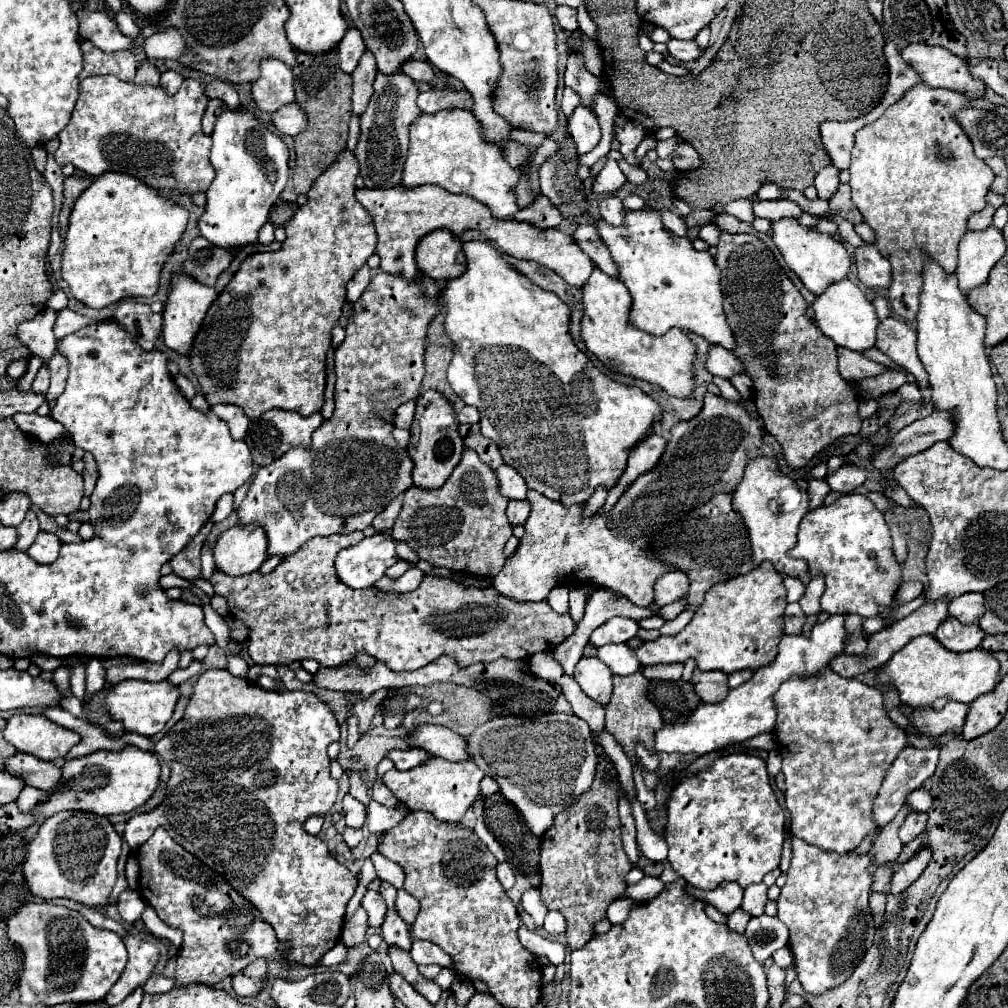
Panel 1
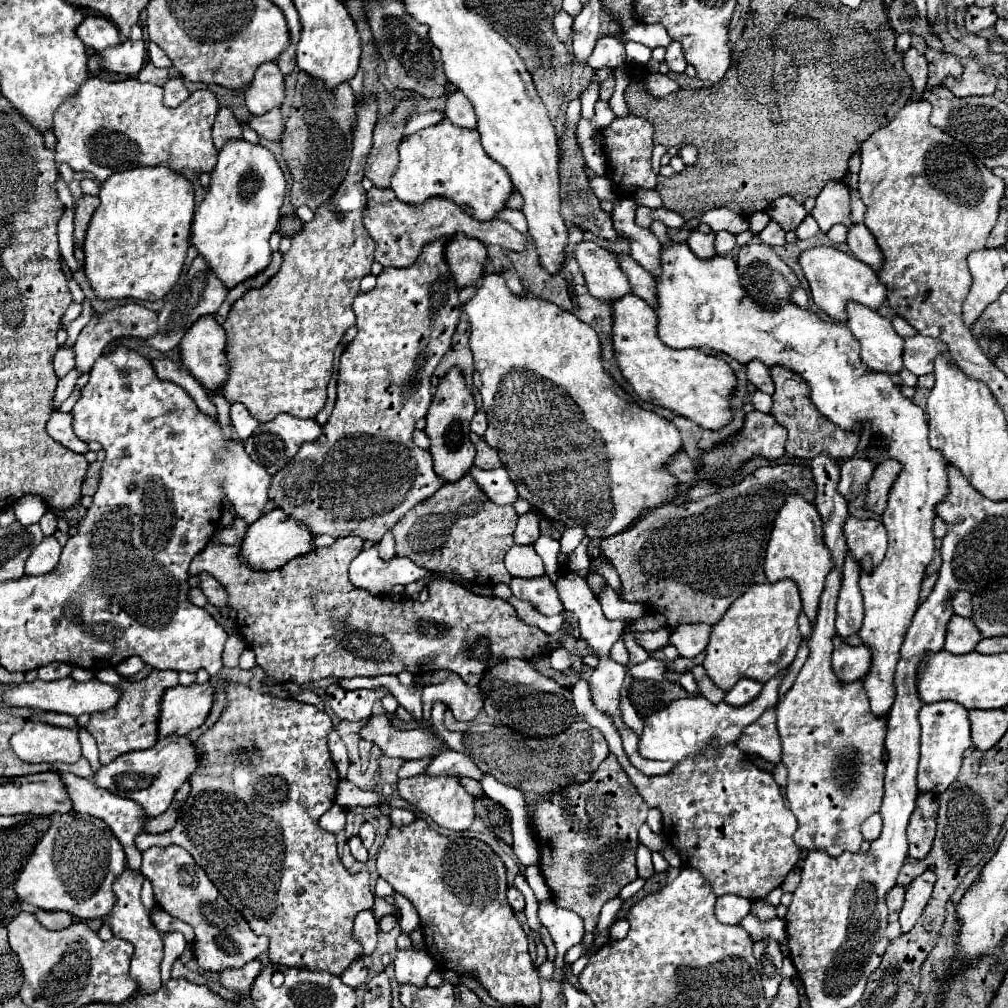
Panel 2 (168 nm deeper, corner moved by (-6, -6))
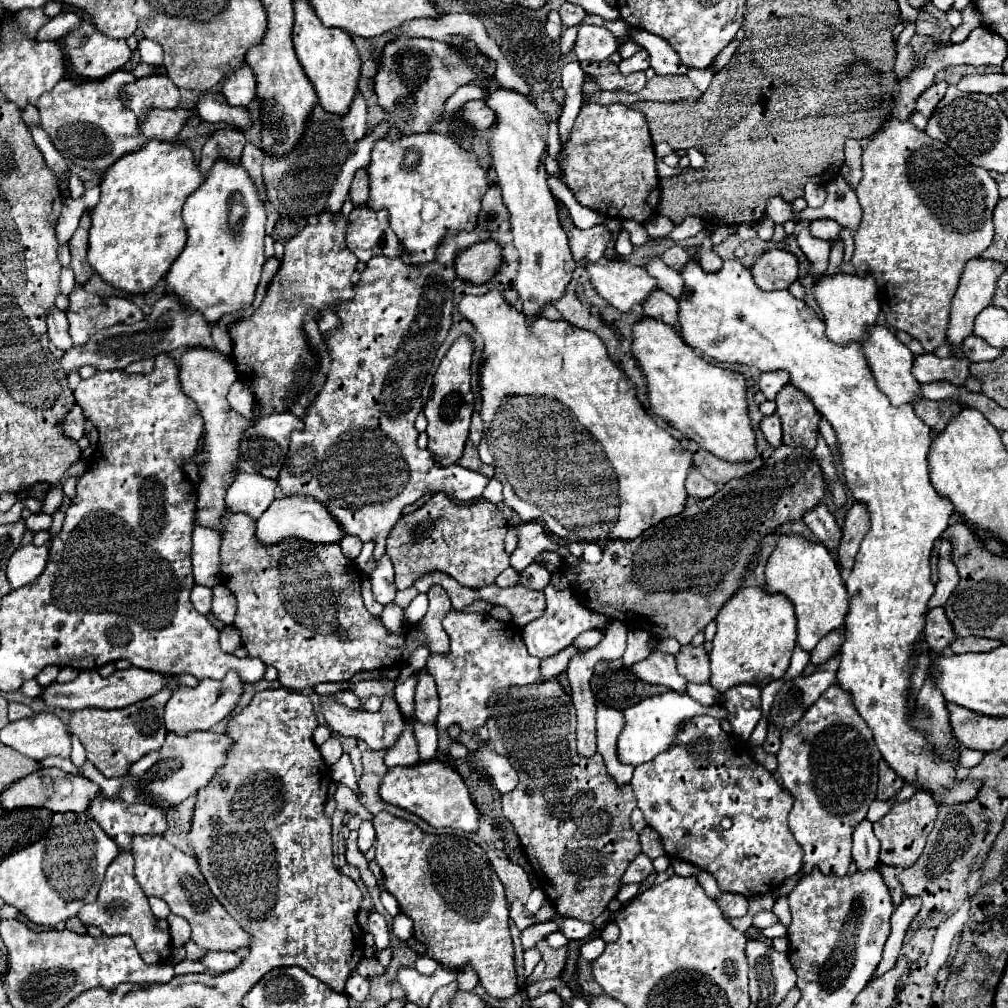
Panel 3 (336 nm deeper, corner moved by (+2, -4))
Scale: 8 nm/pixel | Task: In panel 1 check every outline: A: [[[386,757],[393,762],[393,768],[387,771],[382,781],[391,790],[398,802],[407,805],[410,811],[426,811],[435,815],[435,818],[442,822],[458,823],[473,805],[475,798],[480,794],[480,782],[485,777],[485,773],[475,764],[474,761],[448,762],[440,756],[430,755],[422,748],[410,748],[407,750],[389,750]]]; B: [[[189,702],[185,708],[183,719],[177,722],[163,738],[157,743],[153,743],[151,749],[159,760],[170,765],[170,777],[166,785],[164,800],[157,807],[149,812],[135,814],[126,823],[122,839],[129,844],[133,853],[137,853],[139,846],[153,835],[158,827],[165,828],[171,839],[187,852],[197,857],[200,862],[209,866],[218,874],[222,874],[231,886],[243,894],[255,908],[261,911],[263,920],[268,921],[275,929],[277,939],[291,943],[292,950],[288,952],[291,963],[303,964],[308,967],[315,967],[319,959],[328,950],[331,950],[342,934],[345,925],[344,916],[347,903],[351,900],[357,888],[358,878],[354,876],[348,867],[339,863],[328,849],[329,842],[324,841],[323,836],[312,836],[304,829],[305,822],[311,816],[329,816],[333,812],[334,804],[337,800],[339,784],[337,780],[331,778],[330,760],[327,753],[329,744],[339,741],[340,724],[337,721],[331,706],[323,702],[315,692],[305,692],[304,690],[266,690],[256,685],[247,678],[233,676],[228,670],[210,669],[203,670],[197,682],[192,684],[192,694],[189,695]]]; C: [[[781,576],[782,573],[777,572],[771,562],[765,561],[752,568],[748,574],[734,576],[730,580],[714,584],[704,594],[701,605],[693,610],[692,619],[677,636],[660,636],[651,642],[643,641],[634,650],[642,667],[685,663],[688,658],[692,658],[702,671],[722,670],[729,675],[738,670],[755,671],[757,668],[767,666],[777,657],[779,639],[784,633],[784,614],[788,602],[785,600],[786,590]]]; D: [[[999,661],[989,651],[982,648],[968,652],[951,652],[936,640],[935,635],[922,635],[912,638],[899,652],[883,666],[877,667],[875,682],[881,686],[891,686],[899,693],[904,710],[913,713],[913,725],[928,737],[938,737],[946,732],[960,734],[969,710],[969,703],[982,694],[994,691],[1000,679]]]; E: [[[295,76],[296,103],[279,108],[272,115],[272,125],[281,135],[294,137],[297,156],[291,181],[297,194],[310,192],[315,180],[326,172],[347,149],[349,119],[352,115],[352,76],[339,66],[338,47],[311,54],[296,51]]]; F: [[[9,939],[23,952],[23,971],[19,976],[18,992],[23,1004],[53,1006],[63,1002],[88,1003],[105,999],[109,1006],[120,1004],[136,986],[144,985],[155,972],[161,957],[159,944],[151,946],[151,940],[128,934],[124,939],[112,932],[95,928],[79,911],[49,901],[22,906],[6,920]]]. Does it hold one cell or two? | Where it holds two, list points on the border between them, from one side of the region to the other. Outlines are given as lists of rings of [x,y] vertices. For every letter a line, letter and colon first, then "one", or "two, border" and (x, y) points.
A: two, border (430, 755), (425, 761), (409, 769), (399, 770), (393, 767)
B: one
C: one
D: two, border (968, 704), (950, 700), (938, 710), (905, 704), (903, 706)
E: two, border (297, 102), (306, 114), (308, 124), (302, 131), (293, 136)
F: two, border (124, 939), (126, 951), (125, 965), (114, 984), (104, 996), (105, 998)

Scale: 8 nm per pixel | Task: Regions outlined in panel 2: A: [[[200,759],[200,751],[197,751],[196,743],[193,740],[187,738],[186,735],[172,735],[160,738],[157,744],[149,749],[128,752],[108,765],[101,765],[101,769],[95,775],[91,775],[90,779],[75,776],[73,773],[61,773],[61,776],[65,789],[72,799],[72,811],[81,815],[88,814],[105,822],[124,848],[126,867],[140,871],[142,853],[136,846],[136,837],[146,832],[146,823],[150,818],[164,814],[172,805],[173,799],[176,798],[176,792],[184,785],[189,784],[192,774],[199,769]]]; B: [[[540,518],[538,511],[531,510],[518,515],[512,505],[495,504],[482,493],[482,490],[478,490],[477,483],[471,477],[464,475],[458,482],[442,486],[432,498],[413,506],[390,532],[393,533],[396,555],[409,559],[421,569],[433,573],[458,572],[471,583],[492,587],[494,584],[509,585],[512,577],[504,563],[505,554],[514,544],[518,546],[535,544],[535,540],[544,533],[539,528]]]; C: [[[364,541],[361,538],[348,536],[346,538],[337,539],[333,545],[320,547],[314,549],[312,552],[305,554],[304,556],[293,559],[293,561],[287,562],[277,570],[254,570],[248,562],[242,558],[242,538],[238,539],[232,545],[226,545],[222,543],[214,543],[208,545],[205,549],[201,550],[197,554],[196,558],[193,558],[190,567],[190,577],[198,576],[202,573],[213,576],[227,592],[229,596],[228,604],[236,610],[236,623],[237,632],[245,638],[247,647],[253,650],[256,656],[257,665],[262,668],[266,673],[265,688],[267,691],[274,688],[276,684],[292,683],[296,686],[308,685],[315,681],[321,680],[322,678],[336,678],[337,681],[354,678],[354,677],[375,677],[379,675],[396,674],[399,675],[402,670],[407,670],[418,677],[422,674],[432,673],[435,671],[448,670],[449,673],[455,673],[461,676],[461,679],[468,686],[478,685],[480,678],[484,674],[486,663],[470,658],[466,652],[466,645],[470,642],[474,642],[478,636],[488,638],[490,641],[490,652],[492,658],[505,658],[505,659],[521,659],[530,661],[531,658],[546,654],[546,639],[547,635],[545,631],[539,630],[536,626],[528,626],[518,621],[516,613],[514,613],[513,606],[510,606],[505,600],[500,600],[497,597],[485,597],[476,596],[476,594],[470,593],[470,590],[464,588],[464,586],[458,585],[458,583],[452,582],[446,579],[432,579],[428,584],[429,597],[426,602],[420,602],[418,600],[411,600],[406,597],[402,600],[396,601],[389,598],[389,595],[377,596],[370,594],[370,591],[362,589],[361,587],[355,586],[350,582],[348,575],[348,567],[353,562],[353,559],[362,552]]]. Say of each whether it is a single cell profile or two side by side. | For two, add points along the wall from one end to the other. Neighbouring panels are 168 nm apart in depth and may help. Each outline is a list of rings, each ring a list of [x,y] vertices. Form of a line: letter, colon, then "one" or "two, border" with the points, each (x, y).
A: two, border (89, 781), (104, 789), (133, 799), (150, 817)
B: two, border (518, 515), (513, 533), (514, 543)
C: one

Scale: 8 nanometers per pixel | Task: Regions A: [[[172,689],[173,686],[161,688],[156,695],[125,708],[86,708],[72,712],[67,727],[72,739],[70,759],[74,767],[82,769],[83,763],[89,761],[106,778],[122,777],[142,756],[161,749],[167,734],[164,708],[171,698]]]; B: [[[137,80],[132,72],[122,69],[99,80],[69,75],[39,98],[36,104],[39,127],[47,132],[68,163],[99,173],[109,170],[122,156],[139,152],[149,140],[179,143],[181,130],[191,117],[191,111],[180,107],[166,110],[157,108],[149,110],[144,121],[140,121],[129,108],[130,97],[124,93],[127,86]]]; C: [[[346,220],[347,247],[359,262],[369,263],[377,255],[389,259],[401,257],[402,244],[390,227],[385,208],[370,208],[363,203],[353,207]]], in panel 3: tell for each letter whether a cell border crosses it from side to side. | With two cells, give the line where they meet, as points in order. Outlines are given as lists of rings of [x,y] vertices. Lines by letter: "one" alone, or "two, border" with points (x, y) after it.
A: two, border (71, 736), (73, 734), (84, 747), (86, 760)
B: one
C: one

